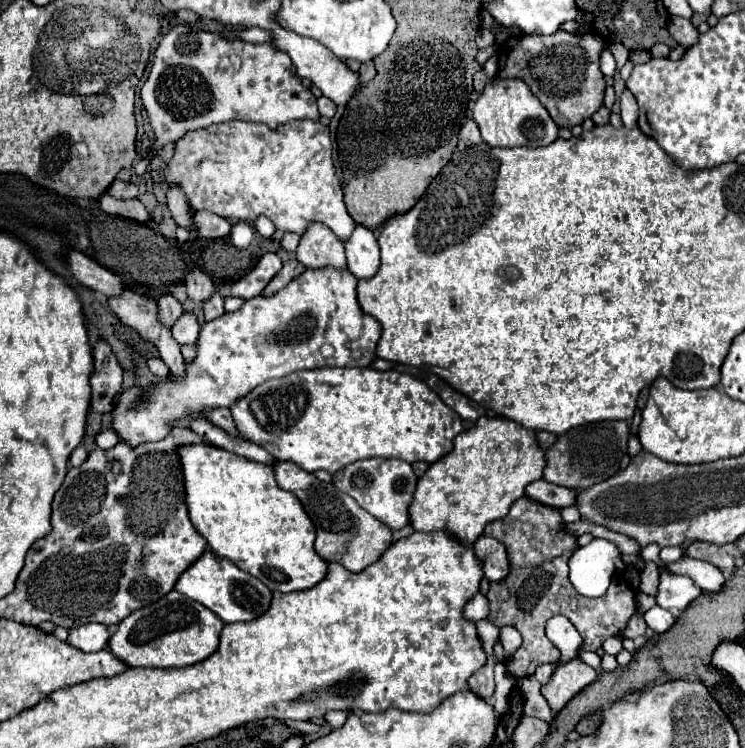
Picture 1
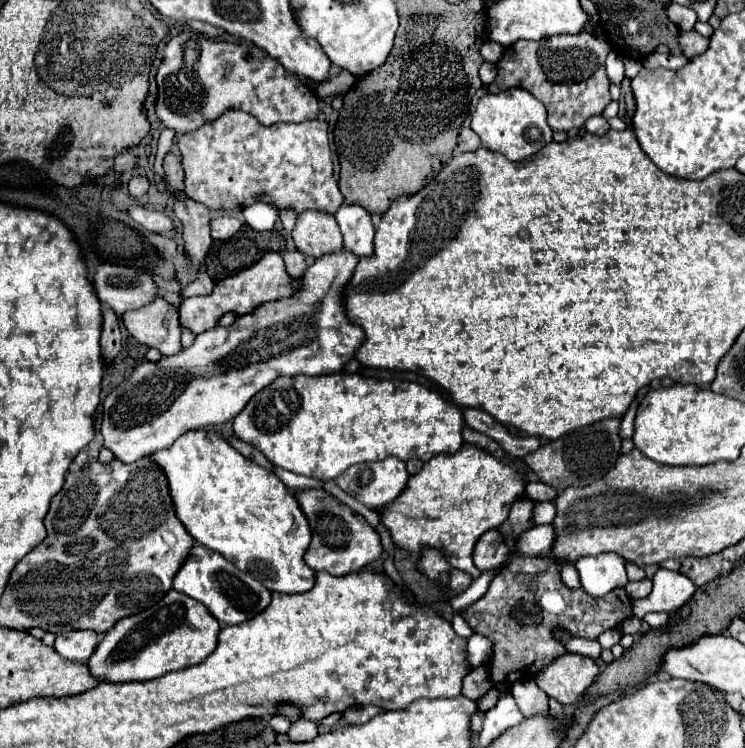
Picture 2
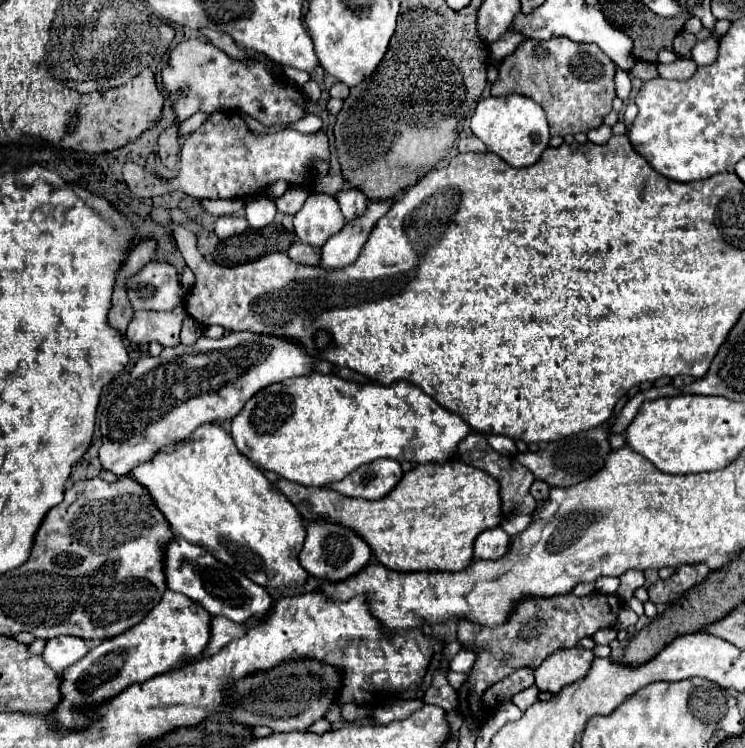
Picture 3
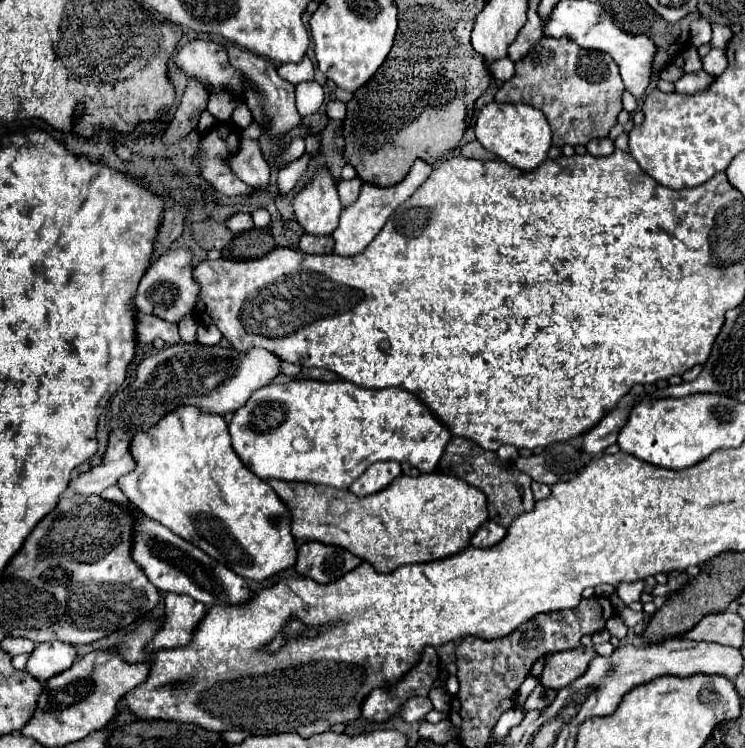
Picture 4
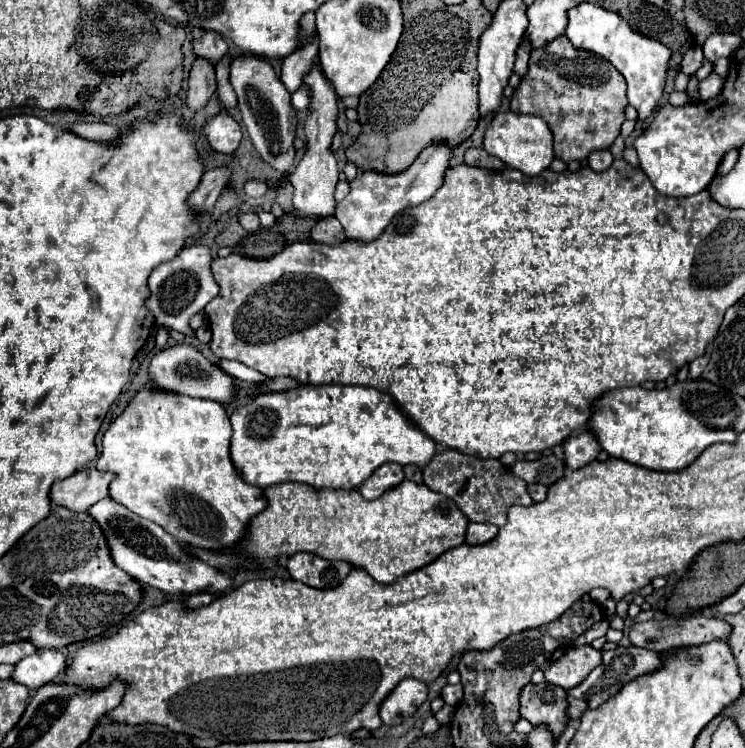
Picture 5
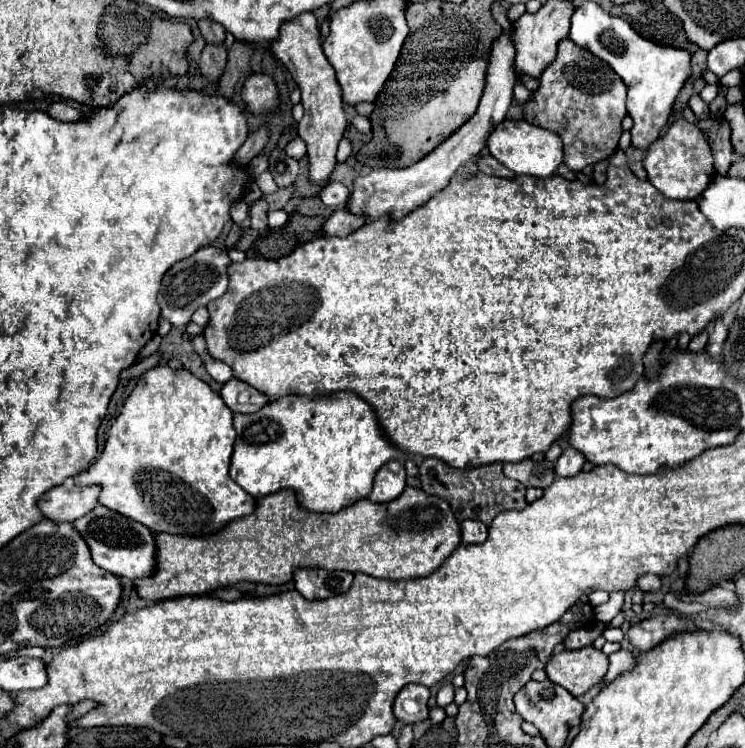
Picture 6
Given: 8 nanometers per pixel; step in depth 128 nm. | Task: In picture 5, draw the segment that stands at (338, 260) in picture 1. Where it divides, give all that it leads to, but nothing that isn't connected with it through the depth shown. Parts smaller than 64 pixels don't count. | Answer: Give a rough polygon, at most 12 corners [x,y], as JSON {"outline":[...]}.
{"outline":[[318,66],[308,150],[288,176],[296,212],[328,218],[336,208],[338,96]]}

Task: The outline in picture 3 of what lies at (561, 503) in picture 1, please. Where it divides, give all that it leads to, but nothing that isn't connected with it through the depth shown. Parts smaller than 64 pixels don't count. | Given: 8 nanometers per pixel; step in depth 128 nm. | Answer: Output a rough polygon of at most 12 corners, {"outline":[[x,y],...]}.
{"outline":[[534,480],[530,492],[538,502],[548,498],[550,486]]}

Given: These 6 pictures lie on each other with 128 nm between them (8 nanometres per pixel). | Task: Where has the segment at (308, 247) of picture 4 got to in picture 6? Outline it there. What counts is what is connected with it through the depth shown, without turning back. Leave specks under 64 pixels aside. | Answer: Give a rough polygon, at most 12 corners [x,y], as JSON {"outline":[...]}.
{"outline":[[346,208],[322,224],[326,236],[348,236],[366,220],[350,214]]}

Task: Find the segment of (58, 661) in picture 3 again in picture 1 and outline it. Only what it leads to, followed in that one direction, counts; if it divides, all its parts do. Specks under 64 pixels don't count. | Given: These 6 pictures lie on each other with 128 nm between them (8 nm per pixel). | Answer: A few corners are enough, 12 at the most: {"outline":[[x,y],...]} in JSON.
{"outline":[[84,624],[70,630],[68,642],[82,652],[108,646],[106,624]]}

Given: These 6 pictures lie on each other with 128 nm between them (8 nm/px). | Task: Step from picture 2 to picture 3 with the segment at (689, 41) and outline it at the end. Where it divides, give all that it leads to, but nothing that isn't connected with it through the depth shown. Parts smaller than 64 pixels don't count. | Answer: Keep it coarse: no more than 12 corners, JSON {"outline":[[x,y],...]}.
{"outline":[[698,40],[690,54],[698,66],[708,66],[718,56],[718,40]]}

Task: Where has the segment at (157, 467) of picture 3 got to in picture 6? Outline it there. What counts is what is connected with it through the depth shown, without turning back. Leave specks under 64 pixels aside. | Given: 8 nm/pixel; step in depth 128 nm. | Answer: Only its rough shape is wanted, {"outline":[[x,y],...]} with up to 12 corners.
{"outline":[[168,364],[76,476],[152,532],[210,536],[256,498],[234,414]]}

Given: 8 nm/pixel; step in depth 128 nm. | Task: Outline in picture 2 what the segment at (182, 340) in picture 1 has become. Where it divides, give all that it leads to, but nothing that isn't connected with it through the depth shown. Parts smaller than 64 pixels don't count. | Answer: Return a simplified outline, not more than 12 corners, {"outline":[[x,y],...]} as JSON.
{"outline":[[268,252],[180,304],[180,328],[202,334],[234,310],[292,296],[300,280]]}

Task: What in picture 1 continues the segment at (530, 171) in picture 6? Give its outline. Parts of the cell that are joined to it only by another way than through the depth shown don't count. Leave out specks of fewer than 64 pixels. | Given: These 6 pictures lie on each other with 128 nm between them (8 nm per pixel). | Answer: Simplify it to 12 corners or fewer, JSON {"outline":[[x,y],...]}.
{"outline":[[488,78],[474,120],[490,146],[536,148],[556,122],[522,80]]}

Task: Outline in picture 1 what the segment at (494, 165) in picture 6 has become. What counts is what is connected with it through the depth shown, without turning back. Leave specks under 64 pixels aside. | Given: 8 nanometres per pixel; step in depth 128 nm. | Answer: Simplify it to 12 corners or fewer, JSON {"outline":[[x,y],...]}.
{"outline":[[474,120],[460,128],[460,142],[466,146],[482,142]]}

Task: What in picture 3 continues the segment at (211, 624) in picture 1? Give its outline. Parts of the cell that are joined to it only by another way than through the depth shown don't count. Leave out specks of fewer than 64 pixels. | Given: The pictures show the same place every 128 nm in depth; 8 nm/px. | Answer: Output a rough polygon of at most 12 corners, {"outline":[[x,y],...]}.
{"outline":[[166,590],[62,672],[58,726],[200,656],[212,616]]}

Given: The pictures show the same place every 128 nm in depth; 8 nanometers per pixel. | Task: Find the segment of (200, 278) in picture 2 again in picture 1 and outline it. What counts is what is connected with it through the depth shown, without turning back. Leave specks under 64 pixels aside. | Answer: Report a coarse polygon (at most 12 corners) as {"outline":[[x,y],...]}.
{"outline":[[215,292],[203,305],[203,320],[209,322],[224,312],[224,299]]}

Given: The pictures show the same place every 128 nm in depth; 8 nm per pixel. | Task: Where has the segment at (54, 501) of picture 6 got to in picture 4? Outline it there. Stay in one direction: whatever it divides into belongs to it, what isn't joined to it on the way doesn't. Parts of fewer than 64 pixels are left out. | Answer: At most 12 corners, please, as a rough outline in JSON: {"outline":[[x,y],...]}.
{"outline":[[180,342],[144,358],[110,400],[102,494],[136,468],[130,440],[180,406],[220,416],[280,374],[264,348]]}

